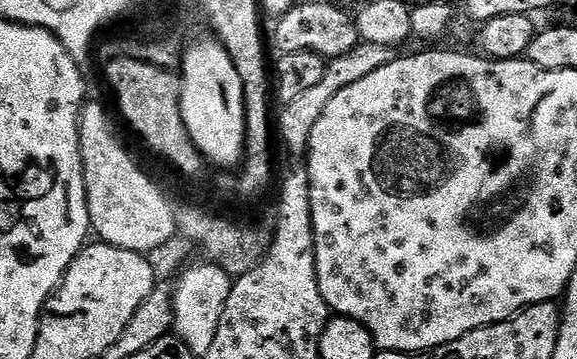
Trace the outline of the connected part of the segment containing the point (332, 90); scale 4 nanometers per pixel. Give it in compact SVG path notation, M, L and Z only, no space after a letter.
M360 41L351 52L345 52L345 56L337 56L330 59L325 68L325 76L321 76L321 81L306 92L298 94L297 97L288 102L282 103L279 118L277 114L277 134L283 137L283 142L287 145L287 150L291 154L306 155L309 136L313 136L313 127L317 120L321 120L321 112L329 105L329 100L341 92L341 88L349 88L349 84L354 84L356 80L361 80L364 76L370 76L372 72L377 72L377 68L385 68L397 57L396 51L385 44L369 44Z

